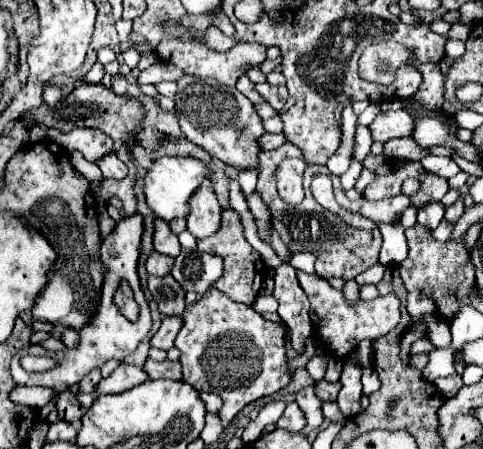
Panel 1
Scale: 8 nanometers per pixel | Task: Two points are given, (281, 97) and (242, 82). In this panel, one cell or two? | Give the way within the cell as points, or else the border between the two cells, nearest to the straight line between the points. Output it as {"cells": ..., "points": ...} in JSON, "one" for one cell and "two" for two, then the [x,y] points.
{"cells":"two","points":[[254,85],[254,88],[262,95],[262,98],[266,99],[266,102]]}

